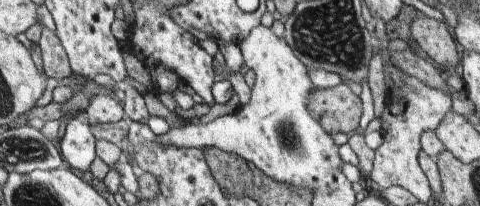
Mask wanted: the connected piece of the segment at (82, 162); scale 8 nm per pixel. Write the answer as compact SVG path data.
M84 110L71 119L66 126L65 135L60 140L60 151L66 167L86 171L94 161L94 135L90 131L89 118Z

